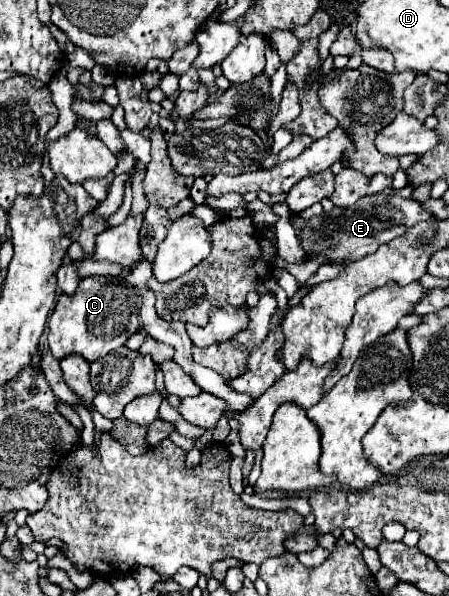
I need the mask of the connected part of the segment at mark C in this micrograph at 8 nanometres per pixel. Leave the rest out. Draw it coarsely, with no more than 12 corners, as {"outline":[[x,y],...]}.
{"outline":[[122,276],[80,280],[48,320],[56,360],[88,362],[138,328],[138,296]]}

